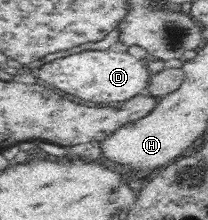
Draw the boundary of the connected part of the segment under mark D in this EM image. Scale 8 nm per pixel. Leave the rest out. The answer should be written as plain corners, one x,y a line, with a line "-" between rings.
110,50
73,53
68,57
45,63
36,72
40,76
39,82
58,89
62,94
71,94
79,100
98,104
125,102
144,94
152,74
146,63
128,52

